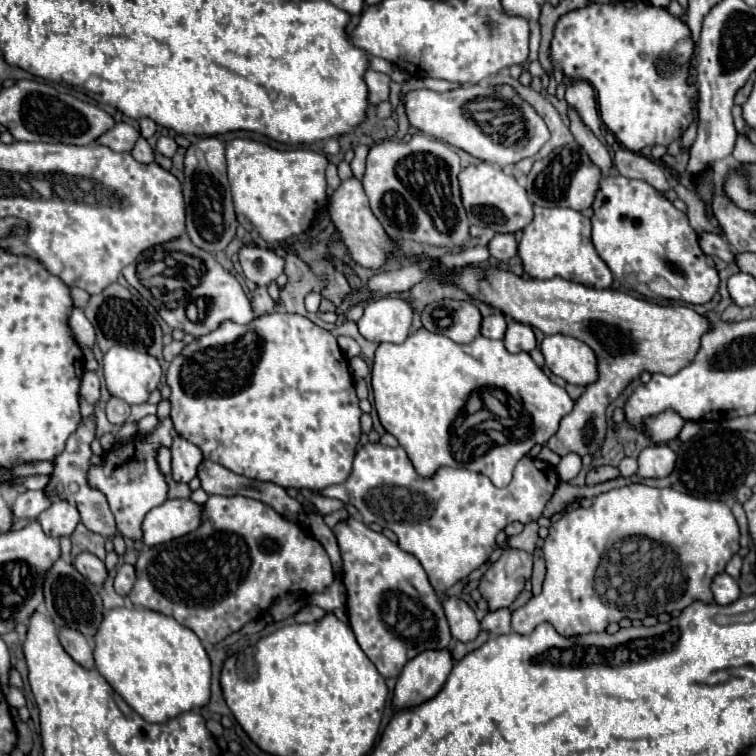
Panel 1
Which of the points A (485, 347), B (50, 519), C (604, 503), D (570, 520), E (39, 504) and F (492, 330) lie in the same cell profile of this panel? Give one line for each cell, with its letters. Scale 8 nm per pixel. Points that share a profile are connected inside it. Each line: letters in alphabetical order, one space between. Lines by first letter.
A
B
C D
E
F

